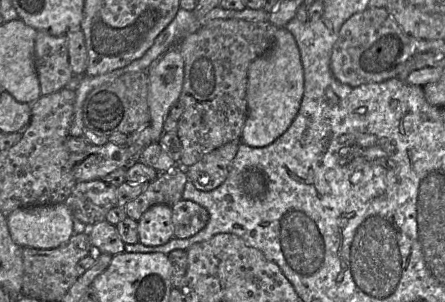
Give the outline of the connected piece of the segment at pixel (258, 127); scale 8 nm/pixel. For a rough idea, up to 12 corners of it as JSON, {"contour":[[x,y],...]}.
{"contour":[[278,27],[248,68],[241,142],[265,147],[295,119],[304,72]]}

